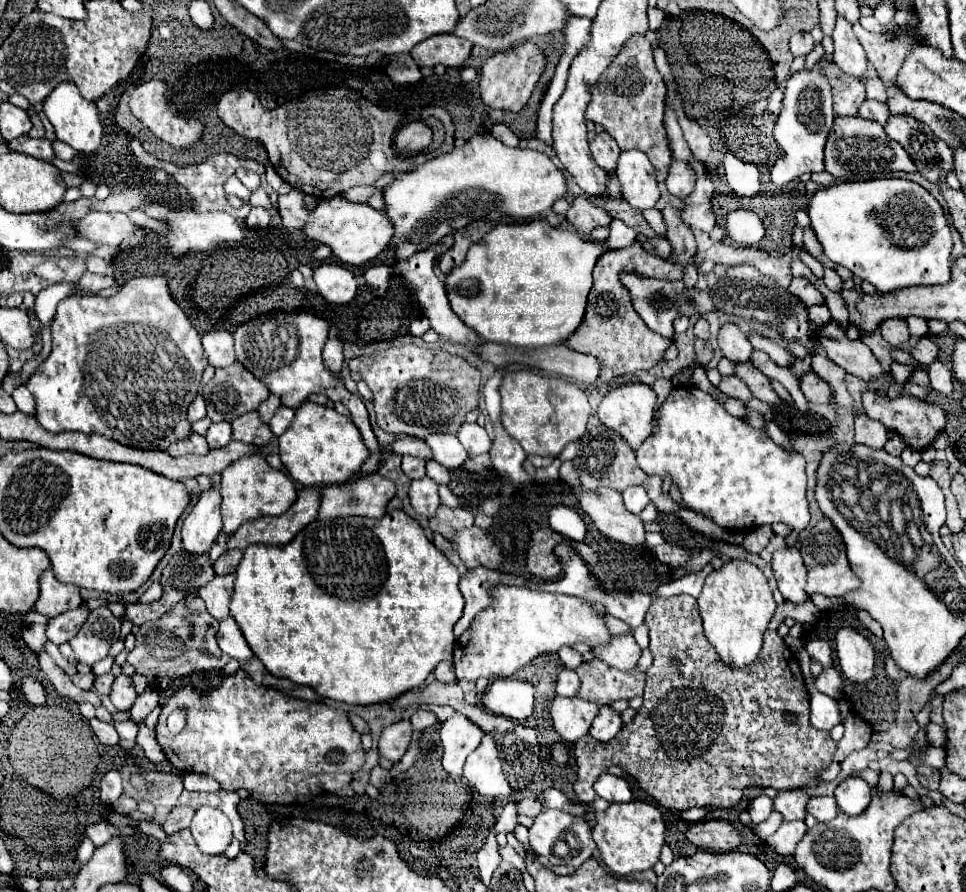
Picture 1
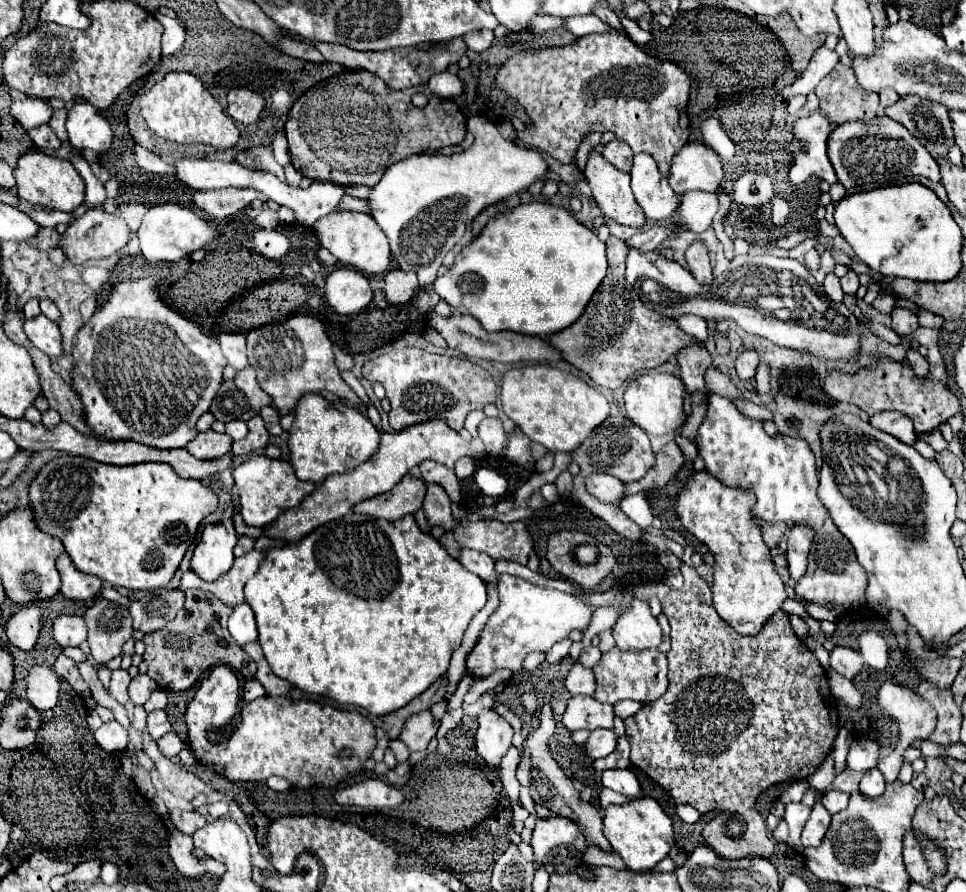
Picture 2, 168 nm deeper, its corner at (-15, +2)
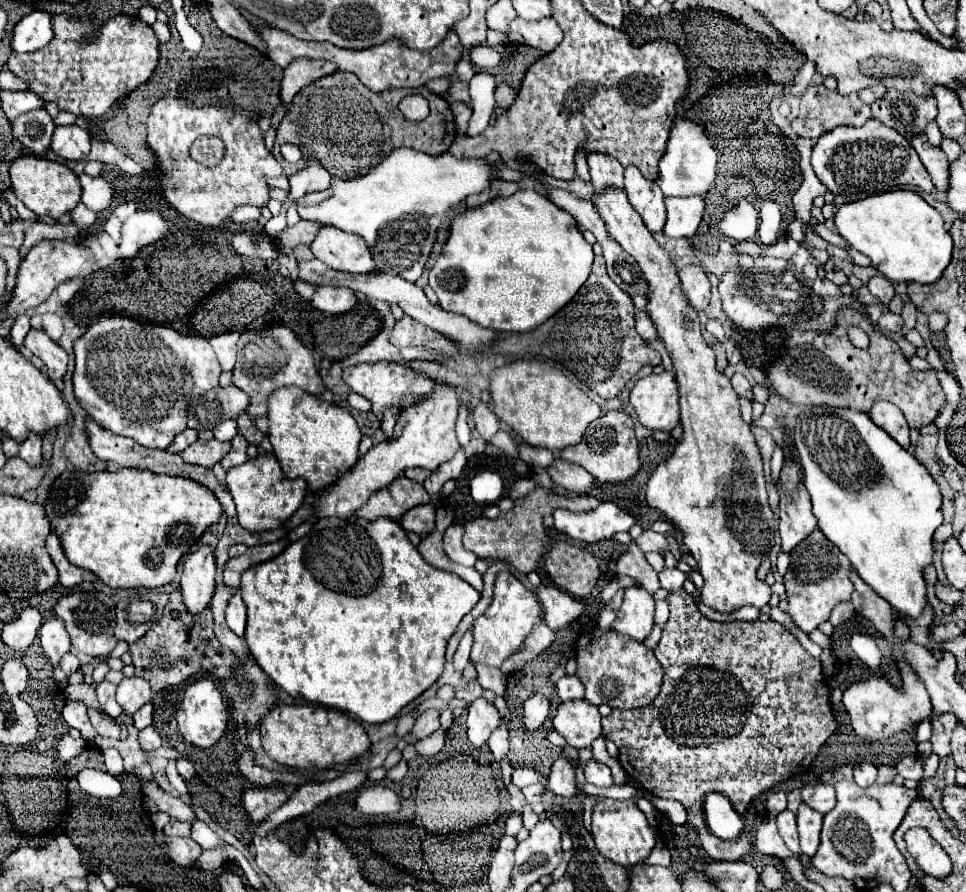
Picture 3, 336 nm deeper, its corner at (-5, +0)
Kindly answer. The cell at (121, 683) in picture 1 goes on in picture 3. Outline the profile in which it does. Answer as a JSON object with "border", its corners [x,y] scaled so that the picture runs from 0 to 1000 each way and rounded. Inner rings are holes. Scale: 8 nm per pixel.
{"border":[[[138,758],[138,760],[127,760],[125,767],[121,769],[121,787],[125,789],[129,800],[140,800],[148,789],[156,785],[156,774],[154,765]]]}

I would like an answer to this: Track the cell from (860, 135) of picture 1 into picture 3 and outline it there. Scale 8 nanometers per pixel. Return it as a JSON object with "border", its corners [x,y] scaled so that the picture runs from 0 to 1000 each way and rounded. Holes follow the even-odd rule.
{"border":[[[902,132],[895,141],[866,141],[860,148],[854,148],[842,164],[840,175],[842,191],[846,200],[866,220],[879,224],[891,224],[895,220],[906,220],[912,215],[927,213],[929,209],[951,209],[958,215],[966,213],[966,204],[943,159],[929,150],[929,146],[918,143],[914,137]]]}

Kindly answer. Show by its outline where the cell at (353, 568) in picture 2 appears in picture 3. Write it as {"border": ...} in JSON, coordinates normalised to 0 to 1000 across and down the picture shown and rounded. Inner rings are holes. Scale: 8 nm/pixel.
{"border":[[[365,578],[361,583],[353,583],[353,581],[330,583],[328,587],[324,587],[320,599],[316,599],[307,608],[301,608],[289,623],[260,635],[256,641],[249,643],[249,668],[256,679],[254,717],[258,722],[262,738],[270,747],[270,751],[274,751],[274,756],[287,769],[291,769],[295,776],[299,776],[301,780],[314,780],[316,785],[322,785],[322,787],[332,787],[336,791],[365,798],[370,805],[374,805],[376,809],[382,809],[382,812],[394,812],[394,809],[405,807],[419,789],[423,789],[428,783],[432,783],[438,774],[442,774],[457,758],[459,747],[461,747],[463,717],[469,713],[477,693],[498,670],[498,666],[488,655],[477,650],[473,643],[444,635],[438,628],[438,623],[434,621],[434,617],[423,608],[423,603],[413,585],[409,585],[405,581],[392,581],[388,585],[382,585],[382,583],[374,583],[370,578]]]}

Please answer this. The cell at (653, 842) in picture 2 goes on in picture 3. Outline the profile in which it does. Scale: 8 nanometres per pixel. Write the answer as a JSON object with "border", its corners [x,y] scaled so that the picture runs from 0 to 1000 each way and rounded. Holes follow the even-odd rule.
{"border":[[[622,897],[614,908],[612,933],[616,939],[618,953],[633,966],[639,966],[647,973],[655,973],[657,969],[668,966],[668,962],[674,957],[680,944],[678,928],[672,926],[668,913],[659,906],[655,897]]]}

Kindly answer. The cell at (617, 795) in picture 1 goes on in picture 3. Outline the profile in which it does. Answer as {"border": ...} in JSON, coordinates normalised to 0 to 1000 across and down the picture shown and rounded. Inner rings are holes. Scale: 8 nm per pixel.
{"border":[[[616,852],[608,854],[608,859],[606,859],[606,874],[610,879],[614,879],[614,881],[624,881],[624,883],[637,881],[630,859],[626,859],[622,854],[616,854]]]}

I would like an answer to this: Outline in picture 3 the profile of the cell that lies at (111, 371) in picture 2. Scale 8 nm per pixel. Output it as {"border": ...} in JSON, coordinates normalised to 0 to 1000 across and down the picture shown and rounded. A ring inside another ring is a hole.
{"border":[[[102,354],[94,361],[90,372],[76,383],[78,415],[76,437],[84,457],[109,482],[134,489],[150,502],[173,502],[179,491],[194,480],[194,455],[202,437],[202,424],[208,424],[208,435],[223,435],[229,410],[216,379],[189,377],[179,368],[144,361],[131,354]]]}

